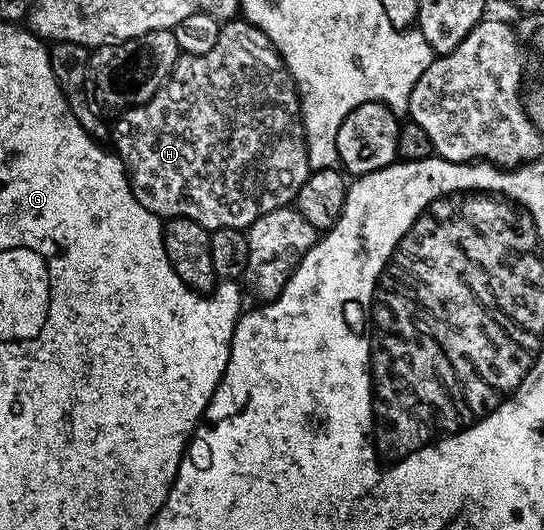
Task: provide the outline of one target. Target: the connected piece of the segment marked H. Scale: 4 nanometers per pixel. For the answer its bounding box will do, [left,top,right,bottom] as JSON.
[111,18,348,232]

